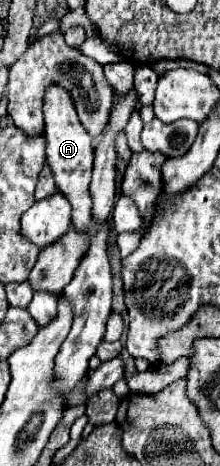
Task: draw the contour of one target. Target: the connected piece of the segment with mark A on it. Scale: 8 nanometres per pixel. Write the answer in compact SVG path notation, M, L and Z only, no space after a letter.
M49 87L45 95L45 139L47 139L47 163L53 171L57 189L71 203L71 225L75 231L89 231L91 227L91 169L93 169L93 139L87 129L79 123L71 97L61 87Z

